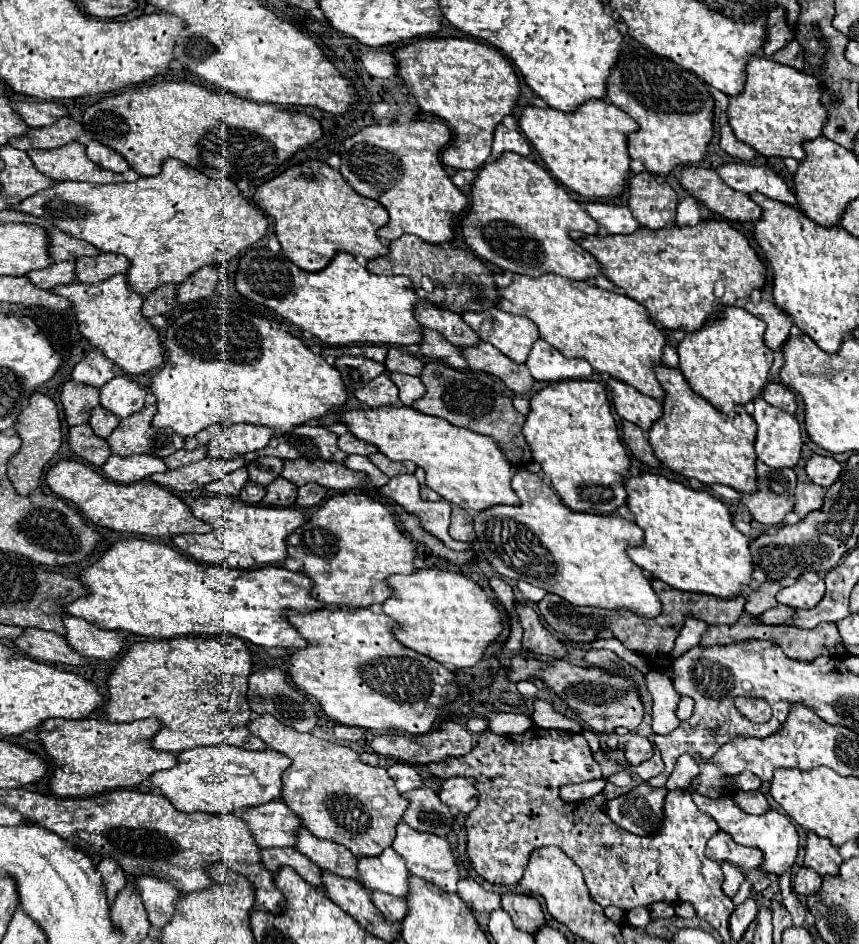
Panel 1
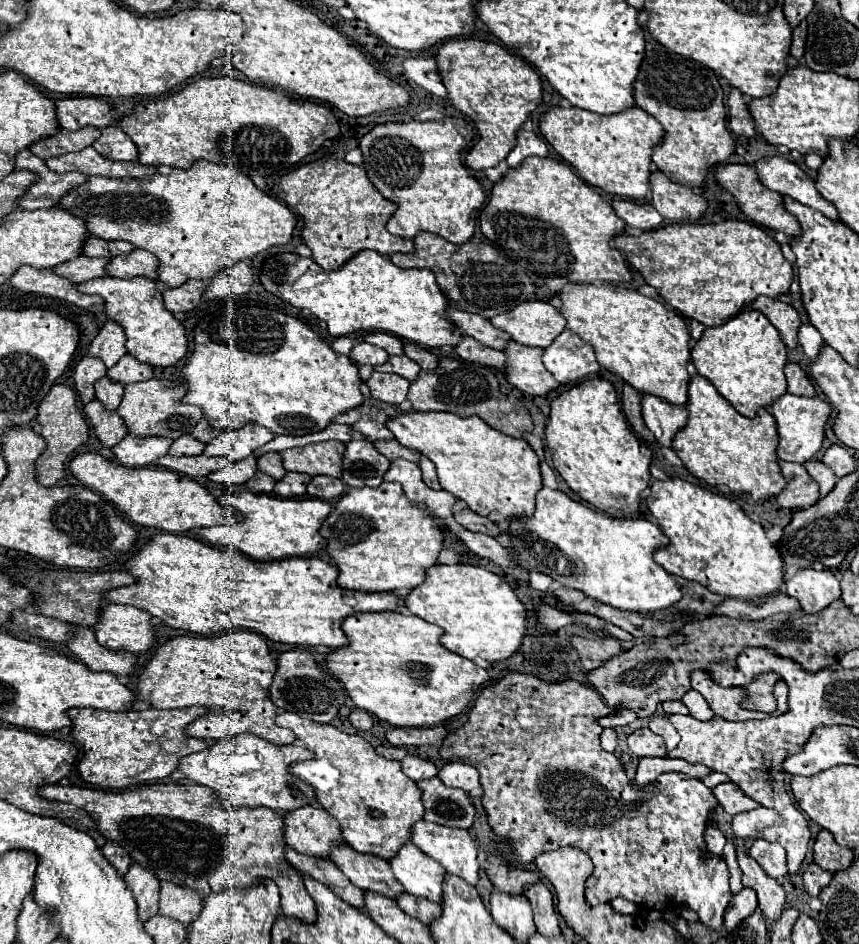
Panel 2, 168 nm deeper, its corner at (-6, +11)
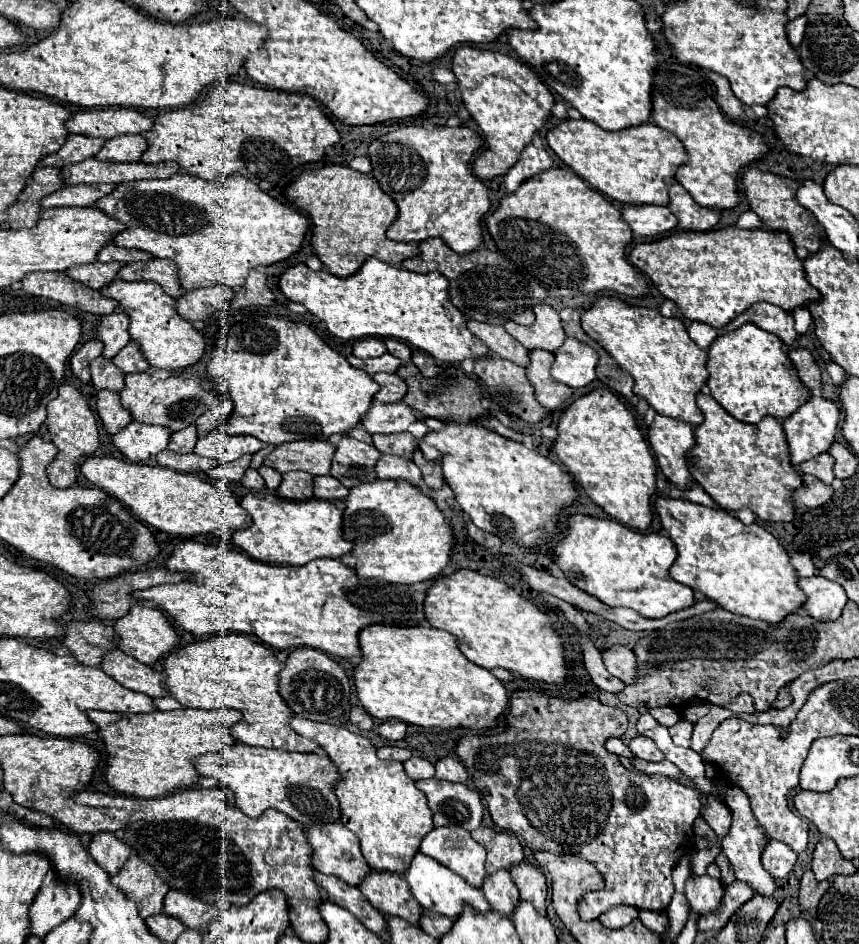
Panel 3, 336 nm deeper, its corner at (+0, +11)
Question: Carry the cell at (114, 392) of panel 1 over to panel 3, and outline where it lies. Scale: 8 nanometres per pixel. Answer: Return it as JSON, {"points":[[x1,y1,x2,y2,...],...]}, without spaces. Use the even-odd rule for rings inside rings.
{"points":[[130,341,112,361,122,373,140,373,148,367,148,361,142,357,140,347,134,341]]}

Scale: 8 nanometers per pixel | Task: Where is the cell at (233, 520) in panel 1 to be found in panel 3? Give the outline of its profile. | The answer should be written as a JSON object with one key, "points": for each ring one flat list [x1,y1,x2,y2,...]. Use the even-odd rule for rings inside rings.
{"points":[[258,491,248,493,242,499,242,507,252,515,252,525,248,529,238,529,234,533,234,543,262,563,306,565,312,559,348,555,354,547,344,539,342,511,330,501,284,501,276,493]]}

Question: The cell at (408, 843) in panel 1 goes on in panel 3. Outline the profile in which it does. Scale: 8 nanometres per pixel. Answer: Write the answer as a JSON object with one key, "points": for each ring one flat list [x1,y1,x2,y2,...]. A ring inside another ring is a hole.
{"points":[[436,827,424,837,420,851,464,877,470,885,480,887,486,877,486,849,466,829]]}

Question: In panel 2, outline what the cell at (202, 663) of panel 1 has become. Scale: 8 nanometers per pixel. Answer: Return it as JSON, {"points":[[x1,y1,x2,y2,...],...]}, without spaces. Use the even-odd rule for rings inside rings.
{"points":[[228,631,214,637,180,635,168,639,154,649,154,655,140,671,136,689,154,709,174,707,204,707,226,709,226,715,204,715,186,727,190,737,216,741,230,735,252,733,274,745,288,745,296,737,288,729,274,723,276,705,268,701,268,687,276,671,276,661,270,657,262,635,254,631]]}

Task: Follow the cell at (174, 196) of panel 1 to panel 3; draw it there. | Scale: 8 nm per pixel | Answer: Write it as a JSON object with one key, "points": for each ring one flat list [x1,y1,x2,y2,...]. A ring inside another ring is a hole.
{"points":[[176,173,170,179,130,181,128,191,126,185,118,185,114,197,104,197,104,201,94,207,102,209,110,217,120,219,126,225,126,231,116,235,114,239,118,247,134,247,140,251,148,251,154,257,172,259,178,265,180,285,186,291,210,285,224,285,236,291,244,285,250,269,258,265,274,265,280,261,288,261,294,253,298,253,310,229,308,217,276,201,274,197,264,193,256,183,240,175,206,181,196,175]]}

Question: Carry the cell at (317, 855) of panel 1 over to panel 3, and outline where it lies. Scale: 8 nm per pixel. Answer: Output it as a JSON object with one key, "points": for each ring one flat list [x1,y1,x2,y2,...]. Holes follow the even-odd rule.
{"points":[[372,871,372,875,368,875,368,881,360,883,360,891,366,895,372,907,384,915,400,917,418,927,422,907,418,909,418,901,410,893,410,885,402,875]]}

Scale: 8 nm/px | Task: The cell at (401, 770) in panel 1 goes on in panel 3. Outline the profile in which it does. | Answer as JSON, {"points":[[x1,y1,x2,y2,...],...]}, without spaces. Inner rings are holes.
{"points":[[412,757,412,759,404,761,404,769,406,769,408,777,412,777,414,781,434,777,434,765,424,757]]}

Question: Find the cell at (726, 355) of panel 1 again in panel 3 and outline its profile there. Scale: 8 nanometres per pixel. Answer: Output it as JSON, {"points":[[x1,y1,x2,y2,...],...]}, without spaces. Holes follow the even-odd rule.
{"points":[[752,323,718,337,708,349,706,369,710,373,708,387,712,397,742,423,754,425,766,415,788,419,812,397,812,391,804,389,798,379,798,371,792,365,784,343]]}

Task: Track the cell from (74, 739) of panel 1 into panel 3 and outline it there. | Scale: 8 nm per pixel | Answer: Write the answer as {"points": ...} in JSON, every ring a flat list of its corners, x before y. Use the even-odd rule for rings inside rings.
{"points":[[180,709,180,711,156,711,156,713,142,713,142,715,92,711,88,713,88,717,98,725,98,733,102,735,106,743,108,763,104,773,106,773,108,785,124,795,156,799,156,797,164,797,168,793,174,793,178,789,198,783,200,775,194,767,194,759,208,751,220,751,224,747,234,745,236,739,232,737,232,727,242,719,242,713,234,709,212,709,212,711]]}

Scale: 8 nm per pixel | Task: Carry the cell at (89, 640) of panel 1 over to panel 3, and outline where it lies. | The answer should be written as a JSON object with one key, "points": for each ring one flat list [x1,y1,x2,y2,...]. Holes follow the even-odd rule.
{"points":[[136,605,130,609,130,613,122,619,116,621,114,625,116,633,120,635,120,651,124,651,126,655,132,655,134,659,146,663,146,665,154,665,158,659,166,657,176,645,178,645,178,635,170,623,170,619,154,607,144,607,144,605]]}

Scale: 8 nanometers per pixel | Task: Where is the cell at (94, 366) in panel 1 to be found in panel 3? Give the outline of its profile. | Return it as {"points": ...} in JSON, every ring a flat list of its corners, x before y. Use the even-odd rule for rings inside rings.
{"points":[[114,311,110,315,102,317,102,323,98,327,98,339,104,343,104,357,114,357,128,341,130,319,124,315,124,311]]}

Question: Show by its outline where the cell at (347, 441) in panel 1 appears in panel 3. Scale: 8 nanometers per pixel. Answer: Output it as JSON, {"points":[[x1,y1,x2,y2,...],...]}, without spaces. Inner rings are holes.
{"points":[[404,401,398,403,374,403,362,425,368,433,400,433,408,431,408,427,418,421,414,409,410,409]]}

